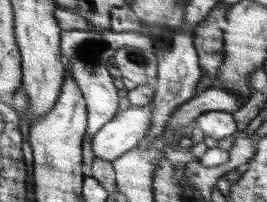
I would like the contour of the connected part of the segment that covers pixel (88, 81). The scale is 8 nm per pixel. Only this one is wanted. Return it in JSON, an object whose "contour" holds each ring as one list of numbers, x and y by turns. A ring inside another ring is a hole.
{"contour":[[62,30,61,49,63,51,63,61,67,72,71,72,72,76,75,77,84,99,88,101,88,132,91,138,117,113,122,92,115,87,113,83,114,78,109,74,107,67,112,64,115,51,122,46,133,46,135,48,152,50,155,53,159,52,159,50,154,48,152,37,138,31]]}

